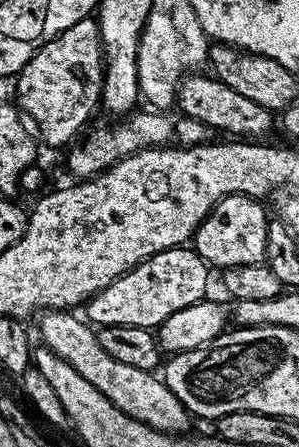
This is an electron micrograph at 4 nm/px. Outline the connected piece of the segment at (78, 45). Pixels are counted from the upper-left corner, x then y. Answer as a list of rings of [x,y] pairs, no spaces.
[[[93,17],[81,18],[76,24],[72,24],[72,28],[64,28],[64,32],[60,32],[55,38],[45,42],[28,60],[26,67],[18,71],[16,75],[16,81],[18,81],[16,105],[32,123],[37,137],[43,143],[46,141],[50,146],[67,145],[66,147],[69,147],[83,133],[82,125],[93,116],[94,109],[96,111],[99,109],[102,101],[102,76],[104,73],[104,51],[101,41],[102,34],[98,30],[97,21]]]

